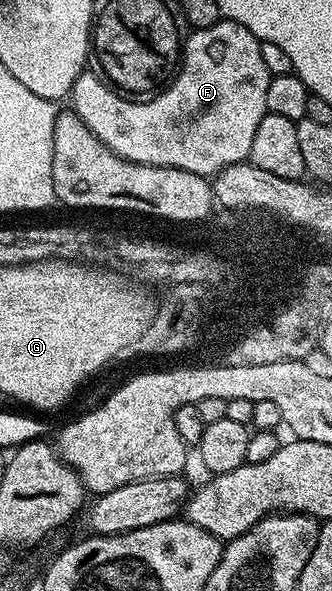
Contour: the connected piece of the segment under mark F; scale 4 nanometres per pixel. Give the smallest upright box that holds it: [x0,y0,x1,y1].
[71,17,271,177]

